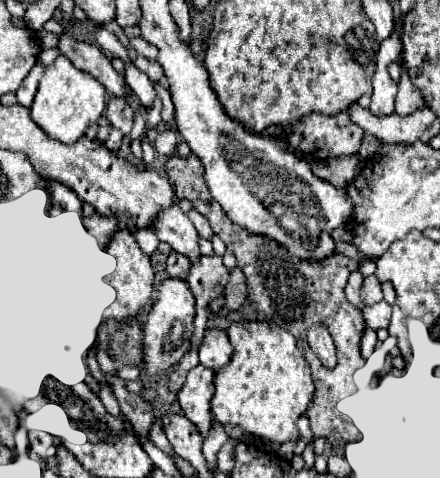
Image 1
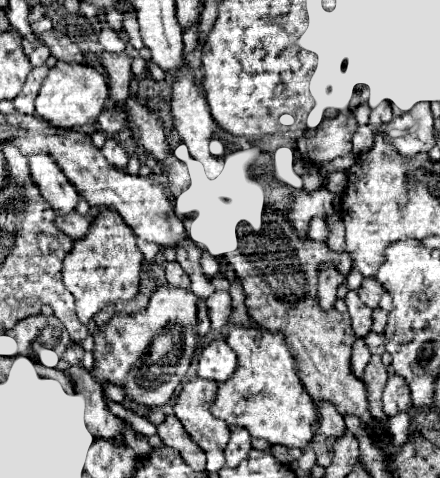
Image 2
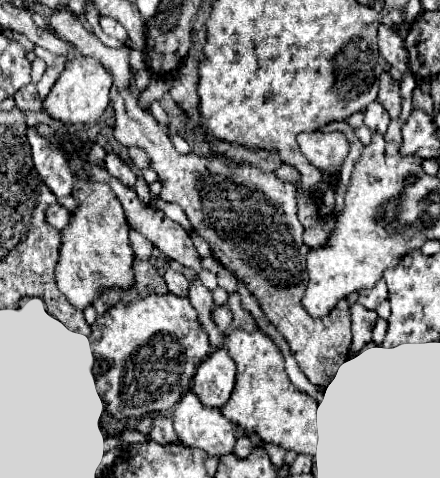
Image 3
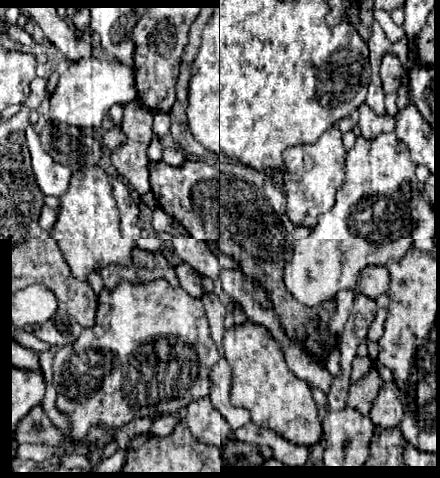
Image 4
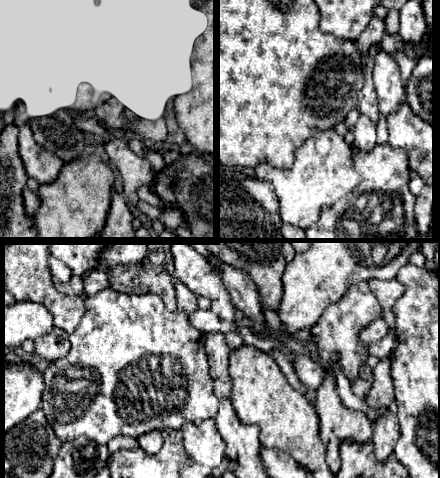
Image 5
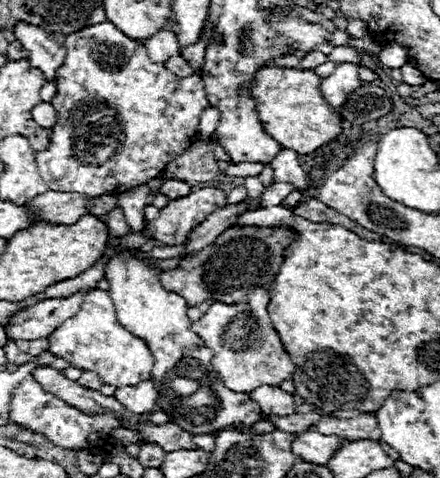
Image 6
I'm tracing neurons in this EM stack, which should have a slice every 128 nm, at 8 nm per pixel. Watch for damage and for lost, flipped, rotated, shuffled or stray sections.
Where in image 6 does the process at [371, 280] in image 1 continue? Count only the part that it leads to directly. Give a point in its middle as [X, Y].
[142, 398]

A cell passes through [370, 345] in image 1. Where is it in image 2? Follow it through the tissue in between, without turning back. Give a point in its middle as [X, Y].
[361, 354]

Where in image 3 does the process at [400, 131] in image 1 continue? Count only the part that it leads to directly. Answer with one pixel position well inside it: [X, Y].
[419, 138]

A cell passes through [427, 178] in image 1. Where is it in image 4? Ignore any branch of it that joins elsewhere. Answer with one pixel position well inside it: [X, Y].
[329, 258]

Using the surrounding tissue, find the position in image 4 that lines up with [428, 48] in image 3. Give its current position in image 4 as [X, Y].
[422, 47]

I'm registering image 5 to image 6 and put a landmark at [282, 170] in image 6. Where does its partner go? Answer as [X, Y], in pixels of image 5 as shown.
[131, 192]

